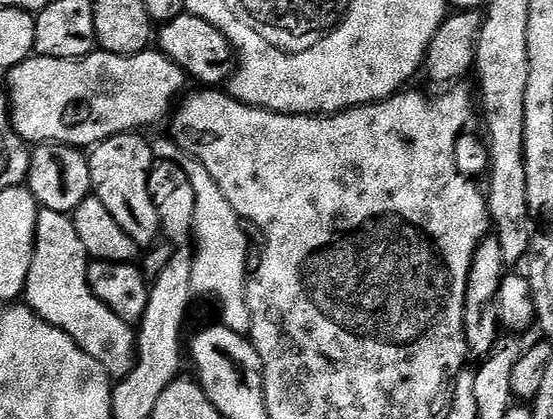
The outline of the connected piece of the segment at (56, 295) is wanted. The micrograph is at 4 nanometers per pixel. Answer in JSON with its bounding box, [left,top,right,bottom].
[23,210,137,380]

